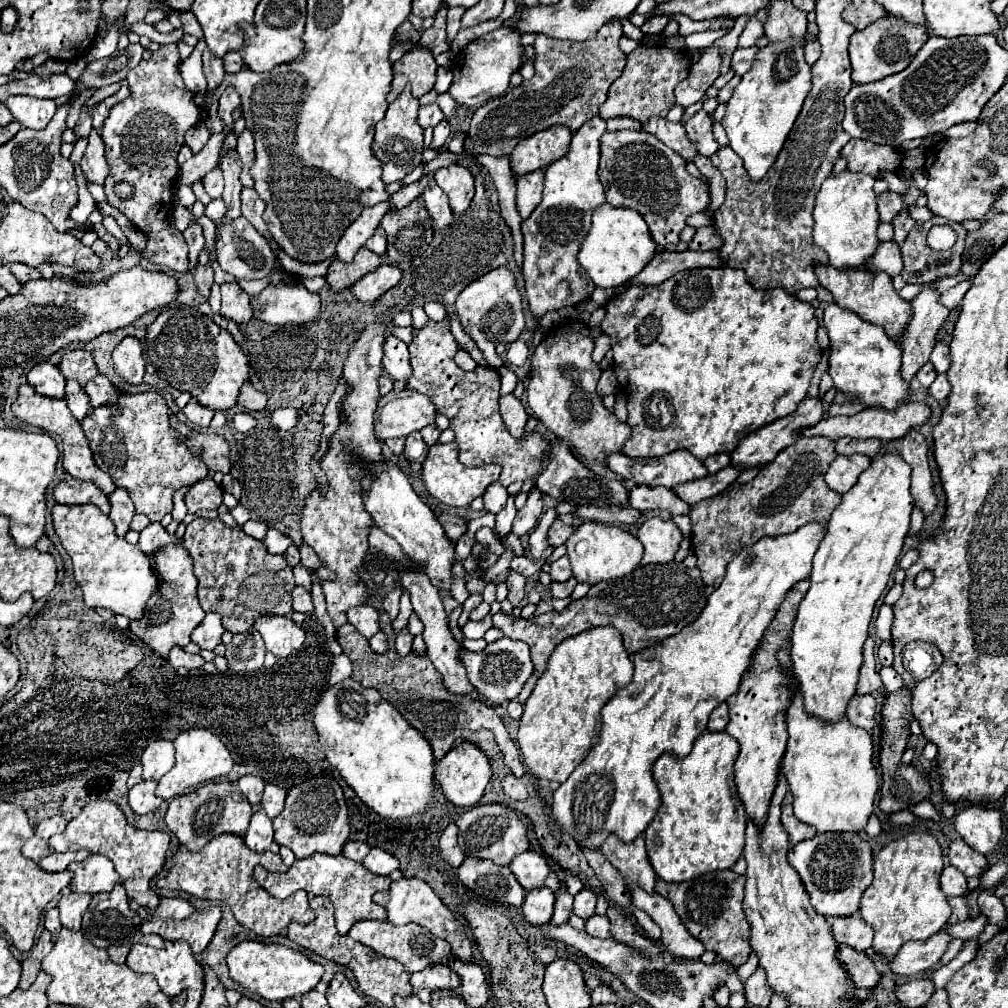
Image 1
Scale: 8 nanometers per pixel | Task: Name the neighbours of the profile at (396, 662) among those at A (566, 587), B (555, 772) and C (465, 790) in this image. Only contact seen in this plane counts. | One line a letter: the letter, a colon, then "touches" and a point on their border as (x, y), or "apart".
A: apart
B: touches (521, 756)
C: touches (450, 750)

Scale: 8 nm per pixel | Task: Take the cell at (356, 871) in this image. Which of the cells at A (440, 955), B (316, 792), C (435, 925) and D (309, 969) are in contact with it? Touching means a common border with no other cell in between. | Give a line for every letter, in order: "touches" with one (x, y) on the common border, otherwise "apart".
A: touches (363, 920)
B: touches (319, 852)
C: touches (381, 904)
D: apart

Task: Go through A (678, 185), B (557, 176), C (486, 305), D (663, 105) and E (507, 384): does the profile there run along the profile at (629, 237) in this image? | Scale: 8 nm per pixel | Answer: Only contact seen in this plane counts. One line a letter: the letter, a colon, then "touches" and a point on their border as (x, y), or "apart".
A: touches (642, 218)
B: touches (587, 232)
C: apart
D: apart
E: apart

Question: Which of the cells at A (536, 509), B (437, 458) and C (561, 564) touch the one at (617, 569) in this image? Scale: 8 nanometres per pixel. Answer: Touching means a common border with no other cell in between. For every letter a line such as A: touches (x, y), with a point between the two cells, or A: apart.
A: apart
B: apart
C: touches (569, 564)

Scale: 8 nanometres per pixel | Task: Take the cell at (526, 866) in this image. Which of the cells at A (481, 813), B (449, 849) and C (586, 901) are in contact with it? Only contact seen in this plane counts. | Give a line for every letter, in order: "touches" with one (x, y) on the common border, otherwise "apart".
A: touches (516, 855)
B: apart
C: apart

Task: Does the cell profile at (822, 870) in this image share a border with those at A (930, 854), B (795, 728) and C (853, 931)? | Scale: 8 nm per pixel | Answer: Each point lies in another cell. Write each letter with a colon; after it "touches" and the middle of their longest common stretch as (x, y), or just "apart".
A: touches (868, 885)
B: touches (839, 831)
C: touches (843, 916)

